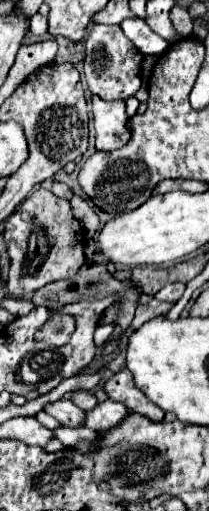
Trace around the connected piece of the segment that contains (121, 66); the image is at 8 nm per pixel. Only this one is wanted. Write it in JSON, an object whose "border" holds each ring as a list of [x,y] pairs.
{"border":[[[94,25],[86,39],[86,57],[84,57],[84,77],[88,89],[102,99],[128,99],[132,97],[140,85],[140,65],[144,55],[136,49],[136,45],[122,33],[120,25]]]}

